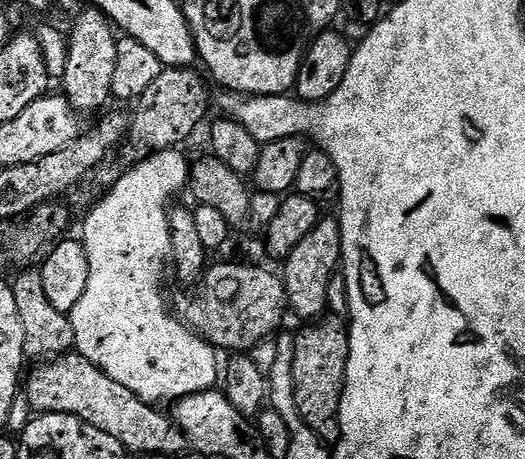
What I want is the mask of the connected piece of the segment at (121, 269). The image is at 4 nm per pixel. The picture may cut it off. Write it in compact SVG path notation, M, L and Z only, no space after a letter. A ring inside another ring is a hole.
M180 148L158 149L156 153L153 153L146 160L137 162L135 167L126 168L118 181L106 192L109 194L86 215L85 226L81 229L79 240L84 245L87 253L87 267L89 268L87 271L87 287L83 291L83 299L79 299L79 303L75 303L75 307L67 315L73 328L73 344L79 347L81 356L89 358L89 361L98 365L104 373L112 373L115 380L123 383L123 387L136 391L143 400L150 403L162 403L161 401L176 403L187 395L195 395L196 393L202 393L214 388L219 381L219 361L217 365L218 350L214 349L203 338L198 337L184 321L174 316L171 312L170 302L169 305L165 302L165 293L161 290L165 285L165 265L167 269L167 262L170 260L169 252L171 251L169 208L171 202L174 200L174 198L172 199L173 192L181 185L180 179L172 177L169 172L172 171L173 165L184 163L185 157L181 152Z

